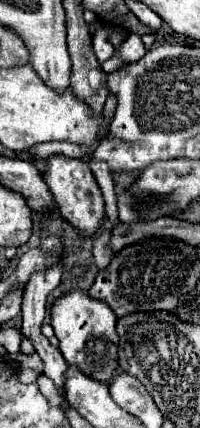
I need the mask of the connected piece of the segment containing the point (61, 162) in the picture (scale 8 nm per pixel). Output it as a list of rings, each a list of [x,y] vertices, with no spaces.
[[[52,155],[52,157],[48,157],[46,167],[48,167],[48,171],[44,173],[44,181],[48,183],[48,187],[56,199],[60,215],[72,227],[76,227],[82,237],[94,237],[96,233],[100,233],[104,227],[104,219],[106,219],[104,199],[102,199],[102,191],[96,183],[88,163],[84,163],[80,159],[70,159],[64,155]]]

